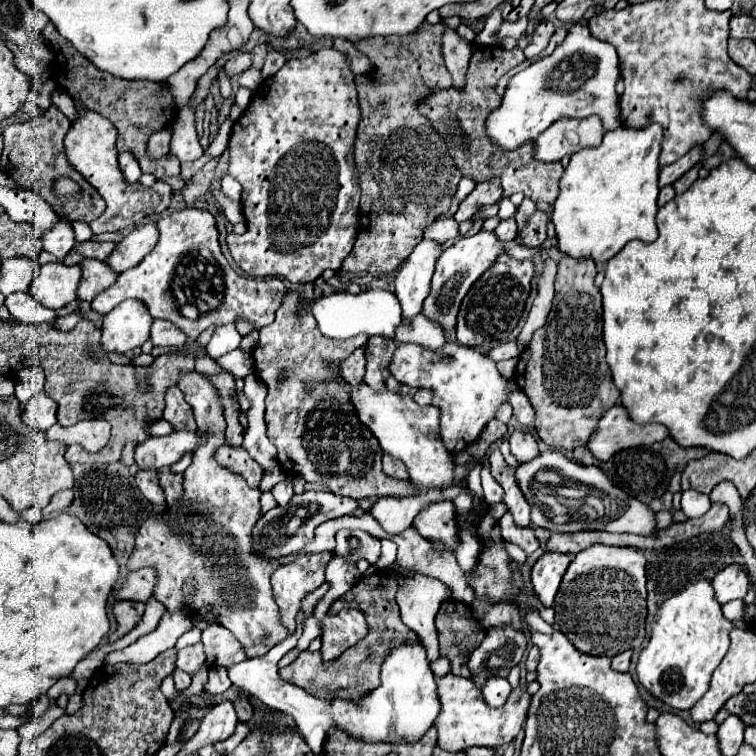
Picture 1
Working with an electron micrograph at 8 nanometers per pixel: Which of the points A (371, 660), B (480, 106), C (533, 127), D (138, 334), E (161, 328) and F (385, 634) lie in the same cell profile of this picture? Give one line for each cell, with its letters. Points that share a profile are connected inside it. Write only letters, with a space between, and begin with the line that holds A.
A F
B
C
D
E

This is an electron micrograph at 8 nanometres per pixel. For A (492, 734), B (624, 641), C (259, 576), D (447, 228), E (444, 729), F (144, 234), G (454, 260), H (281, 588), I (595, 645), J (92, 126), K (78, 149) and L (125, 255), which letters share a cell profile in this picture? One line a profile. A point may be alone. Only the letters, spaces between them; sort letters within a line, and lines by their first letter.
A E
B I
C
D
F L
G
H
J K

